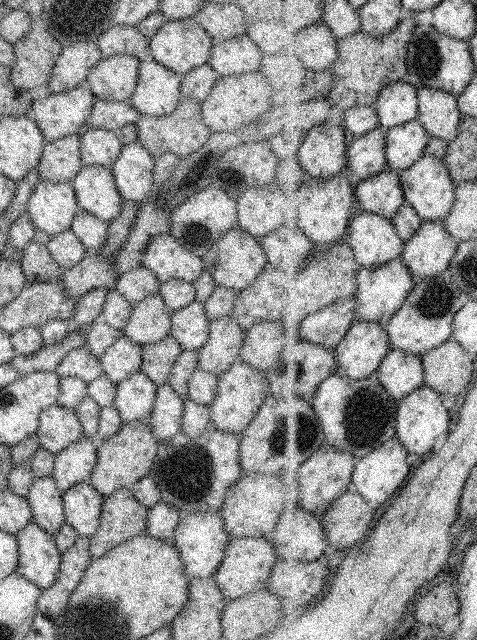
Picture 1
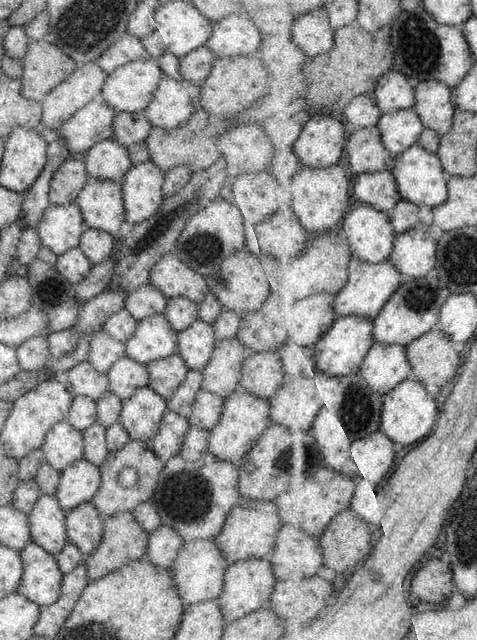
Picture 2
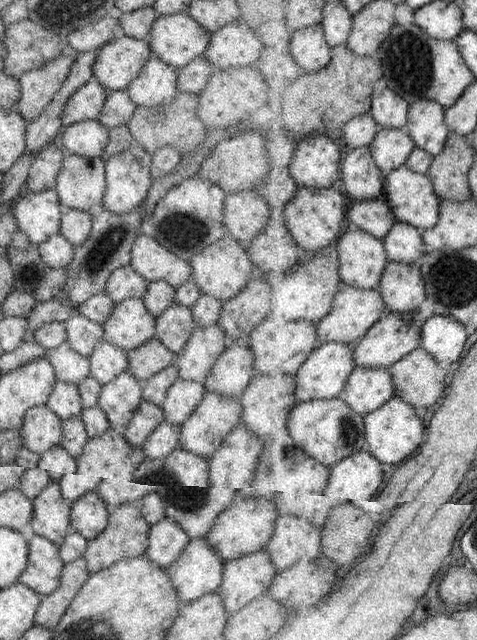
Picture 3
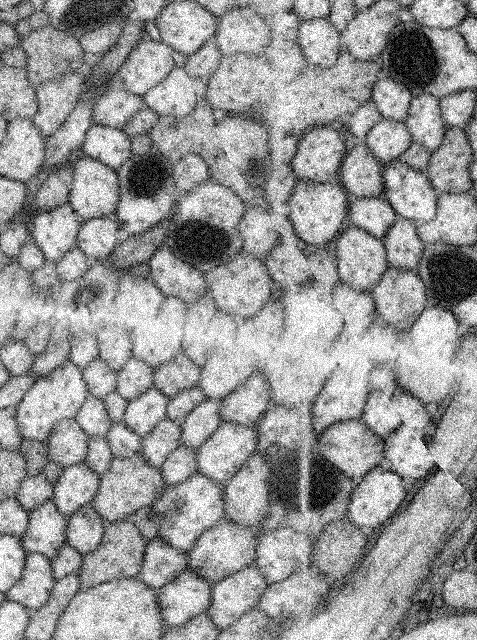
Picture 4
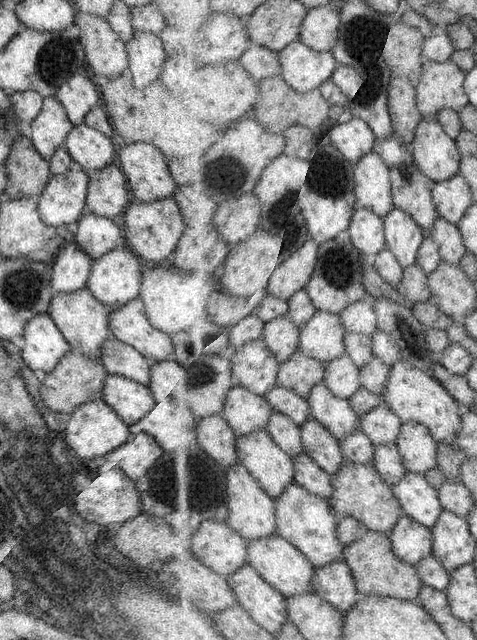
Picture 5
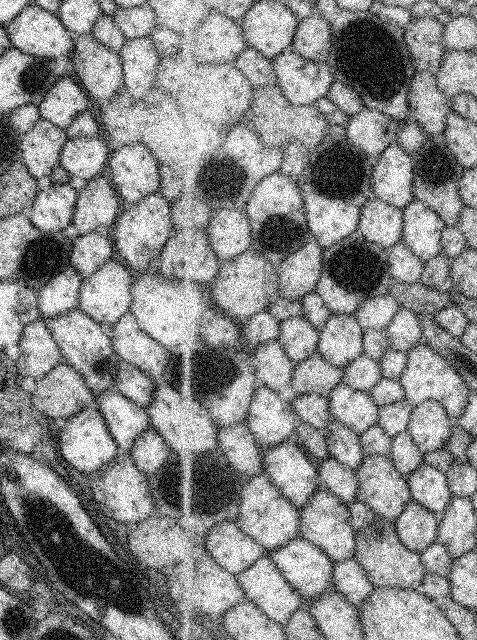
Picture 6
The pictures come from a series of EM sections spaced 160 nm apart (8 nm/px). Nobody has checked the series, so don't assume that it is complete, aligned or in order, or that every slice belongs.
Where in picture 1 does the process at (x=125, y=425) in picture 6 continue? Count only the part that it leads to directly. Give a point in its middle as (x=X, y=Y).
(x=401, y=373)

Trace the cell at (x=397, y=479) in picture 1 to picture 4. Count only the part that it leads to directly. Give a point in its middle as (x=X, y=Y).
(x=379, y=497)

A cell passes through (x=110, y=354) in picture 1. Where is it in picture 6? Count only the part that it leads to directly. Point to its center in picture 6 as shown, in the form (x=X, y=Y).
(x=363, y=374)

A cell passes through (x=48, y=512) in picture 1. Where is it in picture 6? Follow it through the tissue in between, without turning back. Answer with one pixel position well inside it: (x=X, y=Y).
(x=458, y=527)

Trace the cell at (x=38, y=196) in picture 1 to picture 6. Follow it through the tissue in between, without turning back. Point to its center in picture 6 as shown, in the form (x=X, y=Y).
(x=422, y=229)

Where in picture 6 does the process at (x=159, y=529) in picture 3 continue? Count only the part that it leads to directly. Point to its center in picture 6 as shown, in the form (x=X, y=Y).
(x=350, y=581)

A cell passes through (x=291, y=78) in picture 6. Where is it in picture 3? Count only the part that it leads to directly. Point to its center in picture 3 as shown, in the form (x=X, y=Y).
(x=156, y=85)

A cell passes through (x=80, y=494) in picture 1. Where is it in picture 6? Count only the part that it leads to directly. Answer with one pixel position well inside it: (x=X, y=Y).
(x=418, y=528)

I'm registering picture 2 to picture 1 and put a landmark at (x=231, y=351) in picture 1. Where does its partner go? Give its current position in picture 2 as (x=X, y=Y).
(x=237, y=367)

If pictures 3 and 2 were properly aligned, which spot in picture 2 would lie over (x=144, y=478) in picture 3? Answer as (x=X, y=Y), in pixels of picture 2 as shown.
(x=164, y=495)

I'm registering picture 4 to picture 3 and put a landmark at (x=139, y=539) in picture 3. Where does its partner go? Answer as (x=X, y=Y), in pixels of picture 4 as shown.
(x=139, y=550)

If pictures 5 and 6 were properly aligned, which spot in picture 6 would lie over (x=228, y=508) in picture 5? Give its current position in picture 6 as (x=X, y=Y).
(x=234, y=503)

